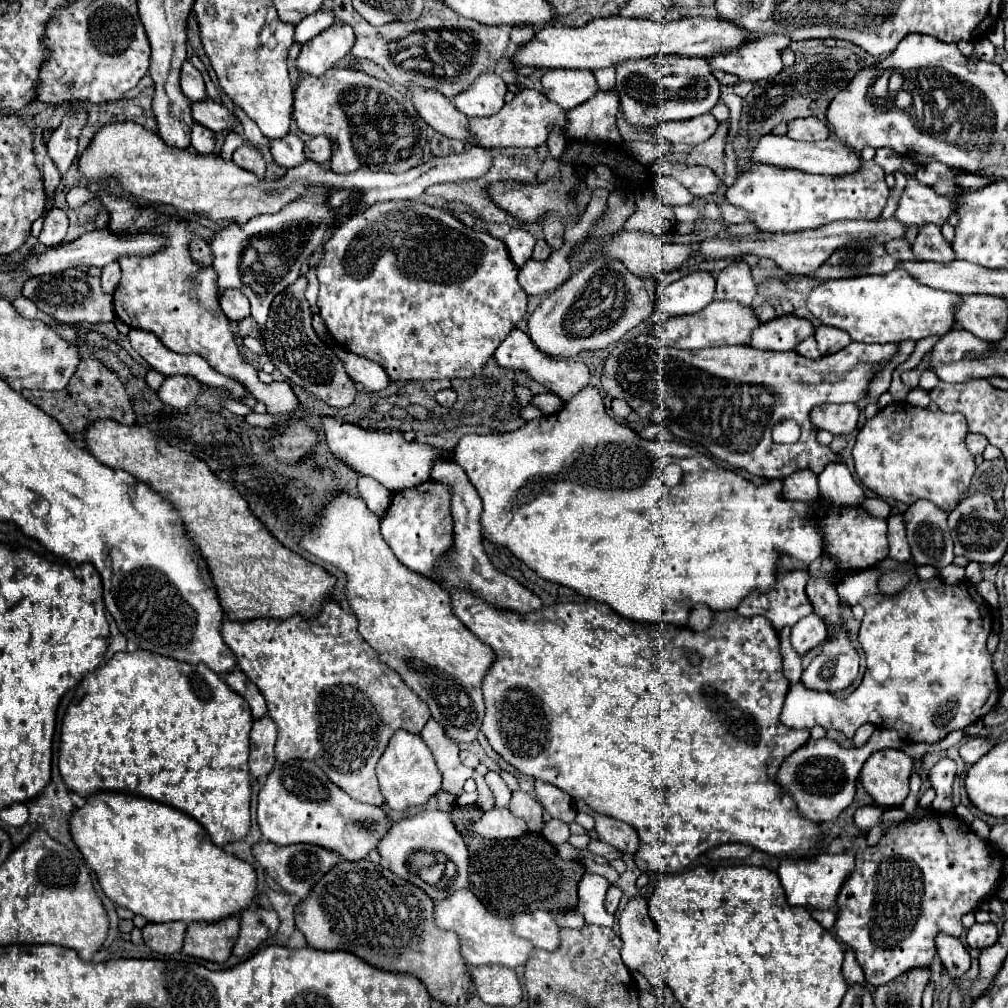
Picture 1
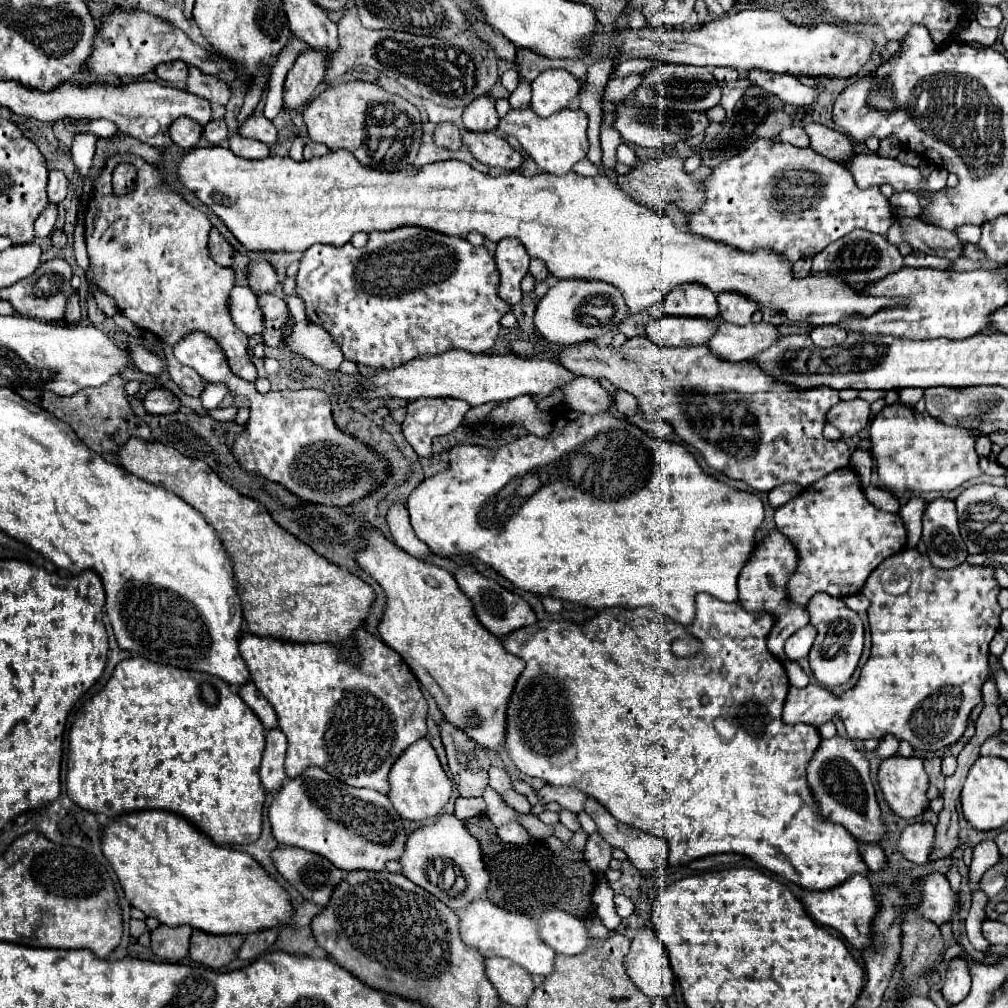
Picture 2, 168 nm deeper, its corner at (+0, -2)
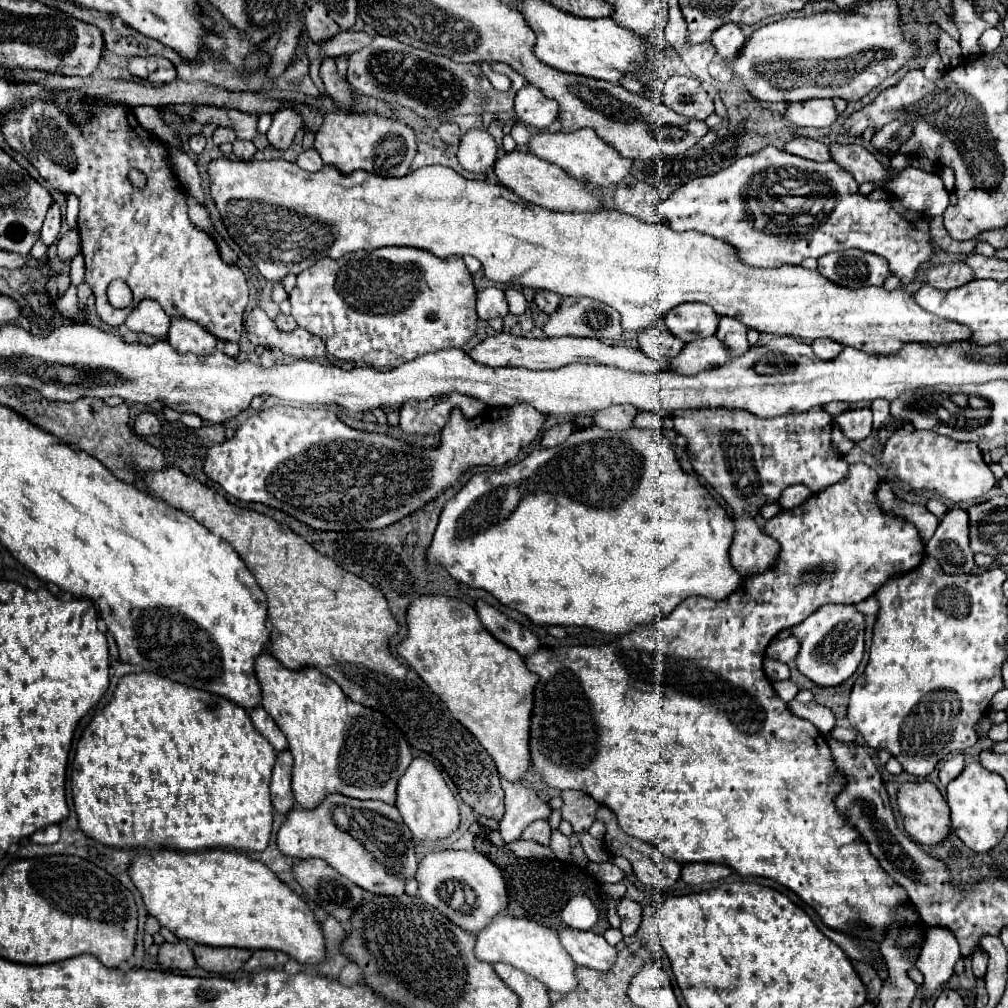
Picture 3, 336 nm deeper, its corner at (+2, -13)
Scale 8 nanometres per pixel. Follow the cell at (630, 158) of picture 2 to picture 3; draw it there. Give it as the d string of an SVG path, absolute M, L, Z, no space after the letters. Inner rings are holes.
M586 128L576 130L576 132L568 132L568 134L566 132L532 134L528 150L534 156L540 156L542 160L550 160L552 164L560 166L570 176L592 182L598 188L618 184L624 176L630 174L632 164L634 164L634 160L622 158L614 148L606 146L606 142L602 142L602 138L598 138L598 134L594 134L594 130L586 130Z

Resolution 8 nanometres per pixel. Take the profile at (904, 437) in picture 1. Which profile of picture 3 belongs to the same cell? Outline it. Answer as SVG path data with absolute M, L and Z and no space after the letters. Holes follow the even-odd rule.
M898 428L884 446L882 464L888 470L896 472L898 478L910 484L914 490L928 490L952 502L982 498L996 486L996 478L974 442L956 442L952 438L926 430L906 432L904 428Z

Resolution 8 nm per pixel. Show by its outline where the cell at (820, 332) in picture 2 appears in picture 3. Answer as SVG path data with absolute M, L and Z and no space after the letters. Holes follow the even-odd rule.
M824 338L824 340L814 340L812 342L812 350L814 350L814 354L818 356L818 358L822 358L822 360L830 360L830 358L836 358L840 352L842 352L842 344L838 344L838 342L834 342L834 340L828 340L828 338Z

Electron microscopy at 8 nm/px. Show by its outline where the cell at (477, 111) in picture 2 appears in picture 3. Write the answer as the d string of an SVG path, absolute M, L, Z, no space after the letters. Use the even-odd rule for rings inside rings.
M468 130L460 140L456 156L464 170L488 174L494 170L494 164L498 160L498 148L486 130Z

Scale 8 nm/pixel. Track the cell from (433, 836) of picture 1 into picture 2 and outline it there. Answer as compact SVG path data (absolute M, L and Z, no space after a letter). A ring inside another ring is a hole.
M442 813L434 823L412 831L406 839L404 853L398 863L402 865L402 873L412 883L420 885L454 911L466 907L472 899L486 895L486 885L490 881L490 875L482 863L478 841L452 813Z

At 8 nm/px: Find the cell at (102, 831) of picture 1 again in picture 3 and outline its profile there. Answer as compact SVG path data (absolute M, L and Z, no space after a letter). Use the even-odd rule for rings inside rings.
M142 850L130 866L130 878L144 896L150 916L164 928L172 930L180 940L206 946L234 946L250 950L280 950L302 964L318 964L326 960L326 942L320 922L308 904L290 890L266 864L234 850L204 850L178 854L172 850Z

